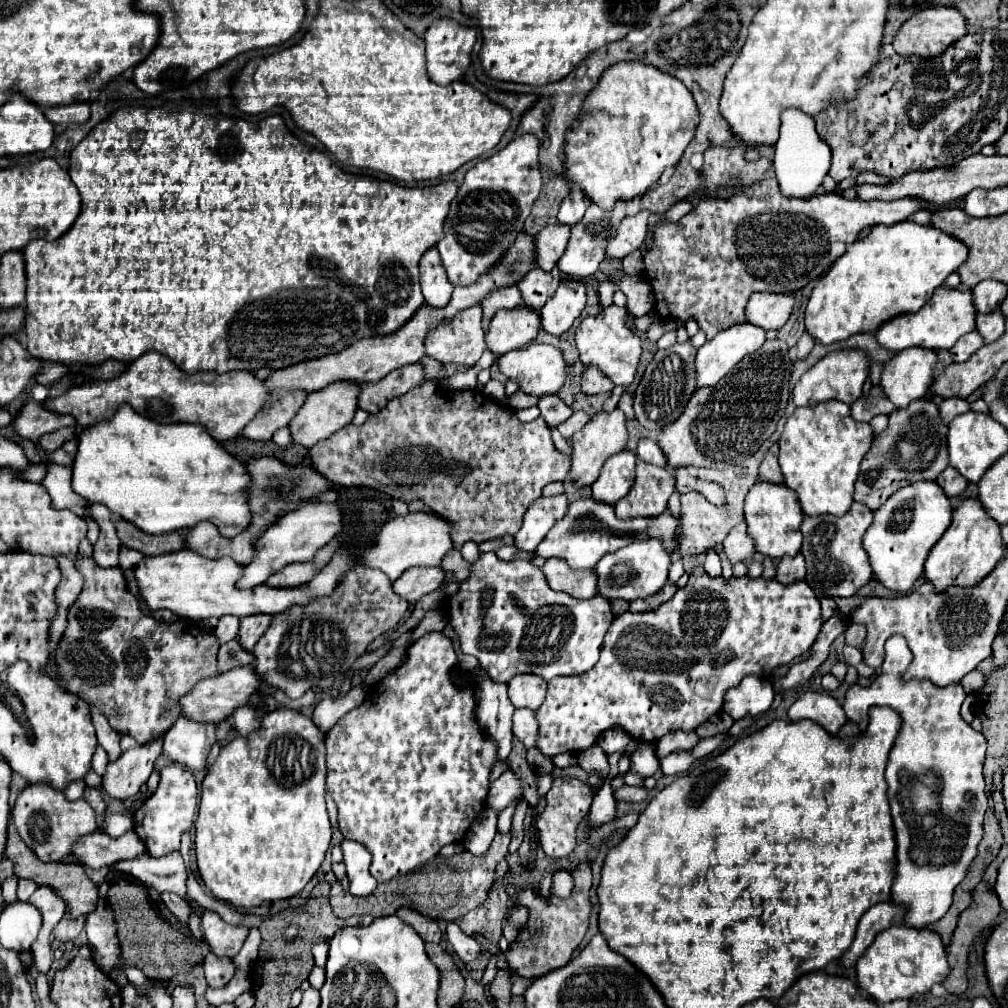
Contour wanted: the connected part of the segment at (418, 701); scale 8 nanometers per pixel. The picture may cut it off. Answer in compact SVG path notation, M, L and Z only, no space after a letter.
M428 632L422 638L414 640L406 652L406 660L392 670L390 674L386 674L376 686L372 686L364 698L364 702L350 710L348 714L344 714L334 726L332 730L326 734L326 762L328 762L328 782L326 782L326 790L332 796L332 800L338 806L338 826L340 832L344 836L344 840L352 840L358 842L362 846L366 846L366 850L370 850L372 854L372 864L370 864L370 874L378 880L378 882L390 882L396 876L408 874L412 870L416 870L418 866L426 864L428 860L432 860L438 850L446 844L454 844L454 842L462 842L466 830L470 830L472 822L478 818L478 814L484 810L486 806L486 796L488 796L488 788L490 788L490 772L492 766L496 764L496 752L498 752L498 744L494 742L494 738L486 736L482 732L482 728L478 726L478 720L474 718L474 710L476 710L476 700L474 700L474 690L456 684L454 680L454 668L456 668L456 652L454 652L454 644L452 638L448 638L442 632Z

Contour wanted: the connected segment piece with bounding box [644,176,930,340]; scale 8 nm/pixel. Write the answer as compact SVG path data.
M774 176L764 178L762 182L750 186L746 192L738 192L734 198L702 198L690 214L678 222L662 222L654 234L654 246L644 254L644 276L652 284L656 298L656 312L660 316L674 316L680 320L696 318L700 328L706 332L708 340L714 338L720 330L736 322L744 322L744 306L752 292L782 292L794 294L804 288L808 282L824 274L834 260L850 246L858 232L866 226L876 224L898 224L908 220L920 210L928 210L930 202L924 198L900 198L892 202L882 200L848 200L836 192L814 194L810 198L786 198L778 190Z

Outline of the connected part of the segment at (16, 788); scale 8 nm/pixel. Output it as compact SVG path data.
M14 774L14 778L12 778L12 784L10 784L10 808L14 808L14 802L16 802L18 794L20 794L20 792L22 792L26 786L28 786L28 782L26 782L22 776Z

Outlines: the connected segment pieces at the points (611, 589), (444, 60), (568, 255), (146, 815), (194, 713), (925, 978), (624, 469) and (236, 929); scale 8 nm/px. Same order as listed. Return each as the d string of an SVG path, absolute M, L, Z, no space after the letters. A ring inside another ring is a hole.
M644 536L640 540L634 540L632 544L624 546L622 550L616 550L614 554L606 554L602 562L596 566L598 574L598 594L606 600L638 600L648 598L650 594L656 594L662 590L662 586L668 580L668 568L672 564L672 554L666 550L664 542L654 536Z
M438 18L430 24L430 28L424 32L424 42L426 42L426 66L428 66L428 76L440 84L446 86L454 80L460 80L460 76L468 70L470 66L470 54L476 42L476 28L472 26L462 26L460 22L452 18Z
M588 202L582 222L578 222L578 226L572 226L570 242L566 246L564 256L558 260L558 268L564 274L576 276L576 278L586 278L586 276L596 274L600 262L606 258L606 242L614 236L614 230L618 228L624 216L626 216L626 202L616 202L612 210L602 210L594 202Z
M178 764L166 766L160 772L158 790L134 812L134 832L142 838L150 856L160 858L180 848L182 832L190 830L194 824L196 806L198 806L198 788L192 772Z
M254 666L234 668L224 674L216 674L214 678L206 678L194 686L190 694L182 698L182 714L196 720L196 722L222 722L234 714L234 710L246 706L250 702L250 696L260 688L260 678L254 674Z
M906 924L890 926L882 930L868 950L856 962L858 984L876 1002L892 1002L896 998L910 998L914 994L928 992L936 982L944 982L950 964L946 960L946 948L938 932L930 928L910 928Z
M622 450L608 458L598 480L592 484L592 496L598 502L616 504L630 492L634 484L634 466L636 454L632 454L630 450Z
M204 912L202 914L202 932L204 940L210 944L212 952L220 958L234 958L240 948L244 946L248 928L246 926L230 926L218 918L214 912Z

